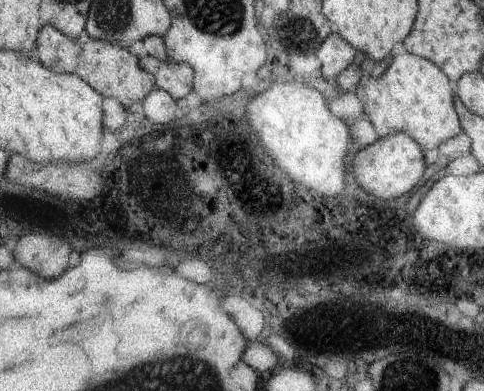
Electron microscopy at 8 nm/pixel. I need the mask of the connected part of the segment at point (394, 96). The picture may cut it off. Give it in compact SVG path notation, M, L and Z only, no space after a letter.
M405 51L393 56L379 77L362 75L354 93L378 138L403 132L417 141L424 152L461 132L450 79L431 60L418 55Z

